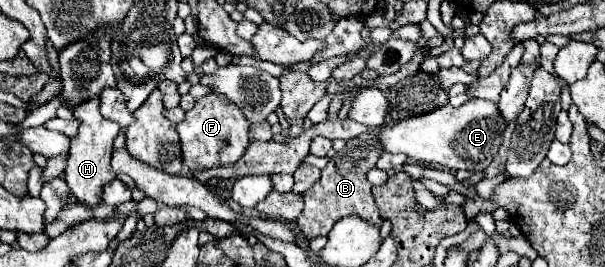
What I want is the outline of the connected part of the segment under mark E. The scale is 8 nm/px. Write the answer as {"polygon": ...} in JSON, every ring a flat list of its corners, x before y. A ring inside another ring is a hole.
{"polygon":[[473,98,469,104,459,108,443,106,425,116,401,120,397,124,387,124,381,128,381,148,383,152,403,152,411,160,419,160,421,164,439,164,453,172,469,170,483,172,489,162,497,156,499,146,503,142,503,132,507,128,507,120,501,116,497,102]]}

